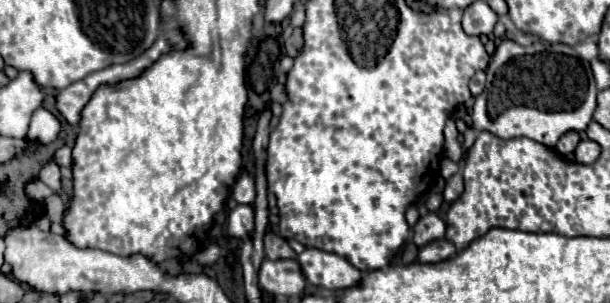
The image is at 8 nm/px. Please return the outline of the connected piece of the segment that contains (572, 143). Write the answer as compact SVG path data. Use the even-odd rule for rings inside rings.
M568 131L568 135L562 135L560 137L560 143L556 143L556 151L562 153L562 155L574 153L578 141L580 141L580 135L576 131Z

